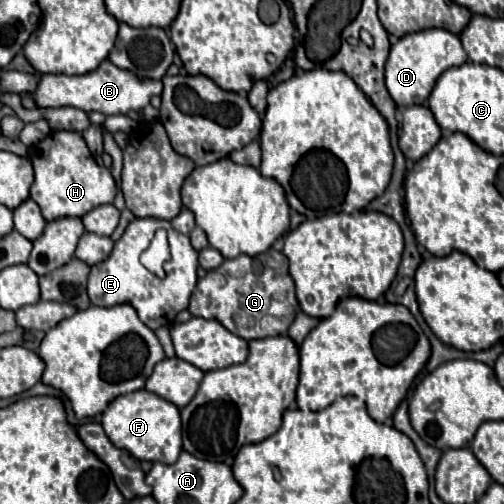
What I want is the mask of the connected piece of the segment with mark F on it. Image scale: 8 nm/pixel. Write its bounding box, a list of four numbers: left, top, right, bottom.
[100,389,182,465]

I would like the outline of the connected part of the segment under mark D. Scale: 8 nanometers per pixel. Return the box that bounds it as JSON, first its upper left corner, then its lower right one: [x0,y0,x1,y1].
[384,29,468,107]

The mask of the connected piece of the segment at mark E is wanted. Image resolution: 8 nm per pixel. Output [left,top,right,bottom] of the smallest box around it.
[88,217,198,329]

